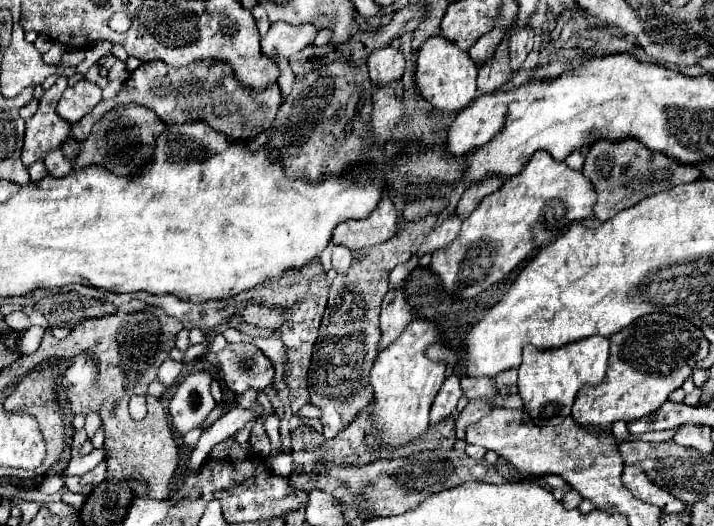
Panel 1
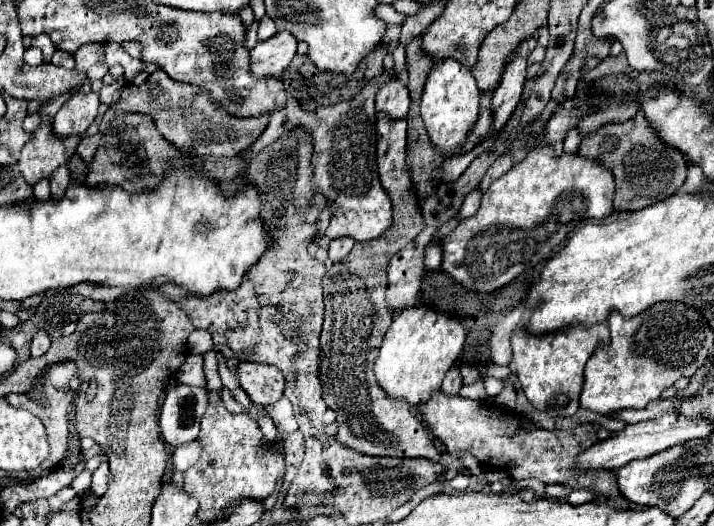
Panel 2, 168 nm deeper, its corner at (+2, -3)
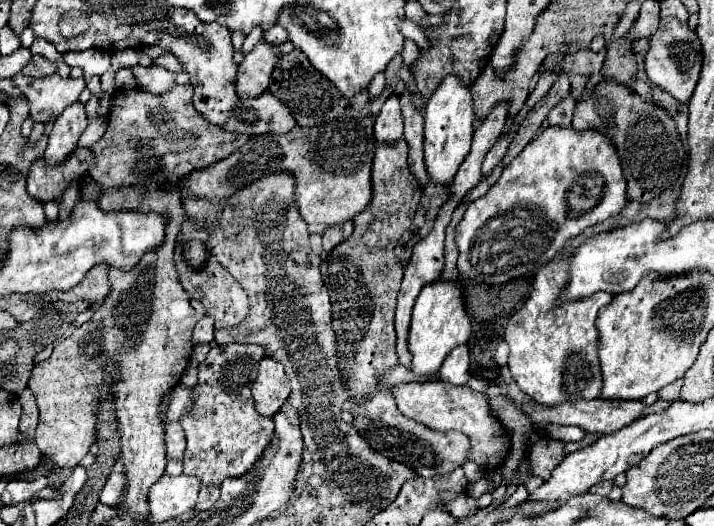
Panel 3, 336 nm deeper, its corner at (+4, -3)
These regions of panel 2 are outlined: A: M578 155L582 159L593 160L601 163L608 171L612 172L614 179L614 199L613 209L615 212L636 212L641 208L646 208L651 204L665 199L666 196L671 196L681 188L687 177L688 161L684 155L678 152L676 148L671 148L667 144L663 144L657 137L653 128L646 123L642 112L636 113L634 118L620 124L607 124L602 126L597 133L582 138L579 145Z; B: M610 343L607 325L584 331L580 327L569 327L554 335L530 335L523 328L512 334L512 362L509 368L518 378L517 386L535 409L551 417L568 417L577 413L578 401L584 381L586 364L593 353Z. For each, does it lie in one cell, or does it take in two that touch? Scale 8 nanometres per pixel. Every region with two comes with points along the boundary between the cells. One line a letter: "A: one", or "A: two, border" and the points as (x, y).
A: one
B: one

